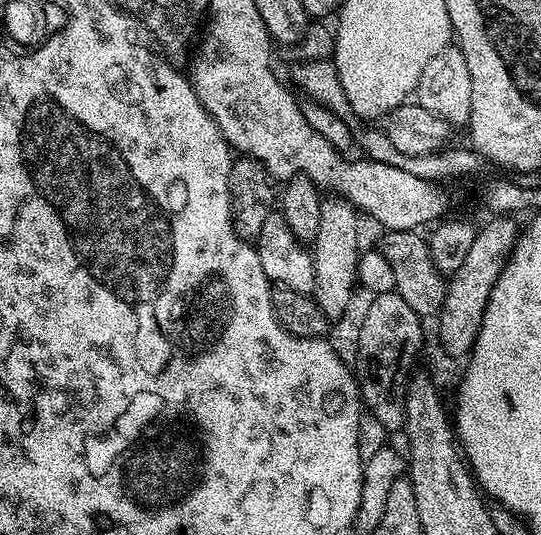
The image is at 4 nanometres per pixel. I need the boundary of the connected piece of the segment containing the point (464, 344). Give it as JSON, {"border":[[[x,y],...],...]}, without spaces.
{"border":[[[493,215],[490,221],[478,228],[475,244],[471,252],[465,256],[459,271],[455,271],[445,287],[445,298],[441,304],[441,312],[437,325],[437,337],[441,340],[441,349],[449,357],[468,358],[473,351],[473,344],[479,335],[479,327],[483,323],[483,315],[487,303],[491,299],[491,291],[511,255],[519,236],[519,225],[509,215]]]}

